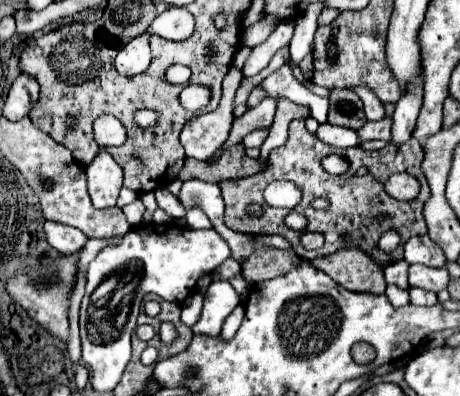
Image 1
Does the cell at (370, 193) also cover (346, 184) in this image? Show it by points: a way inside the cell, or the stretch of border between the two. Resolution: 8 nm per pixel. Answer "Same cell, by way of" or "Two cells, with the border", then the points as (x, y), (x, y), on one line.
Same cell, by way of (358, 189)

